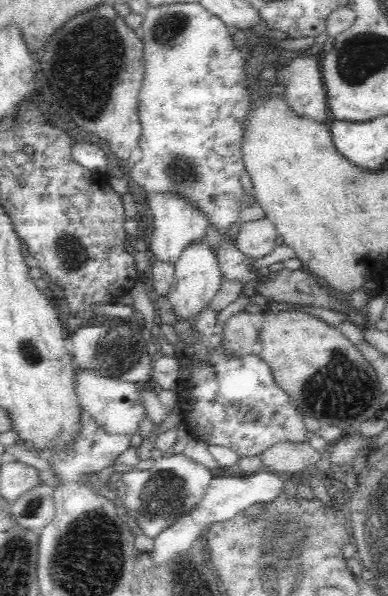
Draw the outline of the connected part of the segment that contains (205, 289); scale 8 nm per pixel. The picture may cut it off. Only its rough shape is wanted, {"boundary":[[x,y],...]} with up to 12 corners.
{"boundary":[[204,238],[186,244],[168,294],[177,318],[209,306],[223,279]]}

